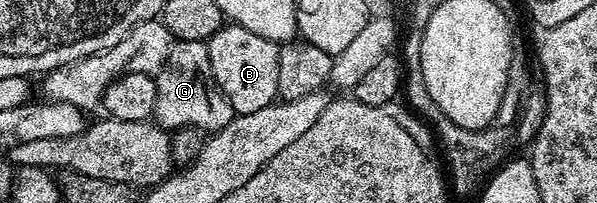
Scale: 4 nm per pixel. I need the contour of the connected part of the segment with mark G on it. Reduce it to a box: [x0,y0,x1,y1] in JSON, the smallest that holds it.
[154,42,236,132]

